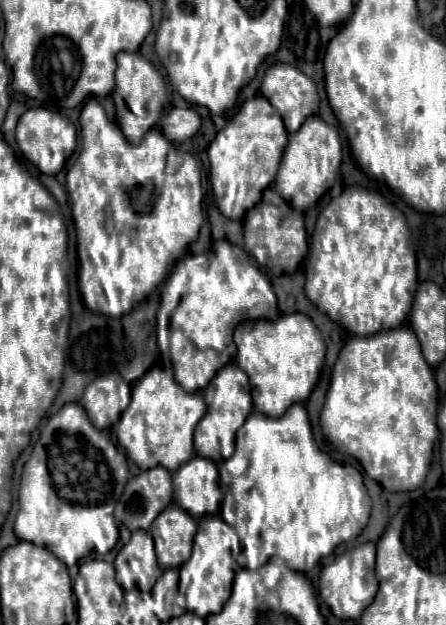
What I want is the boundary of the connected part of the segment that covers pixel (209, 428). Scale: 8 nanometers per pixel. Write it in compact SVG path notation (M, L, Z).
M227 364L225 368L221 368L217 372L217 376L205 388L205 402L209 406L209 410L195 428L195 452L203 458L209 458L209 460L221 464L233 454L235 432L241 428L245 418L253 410L247 374L237 364Z

